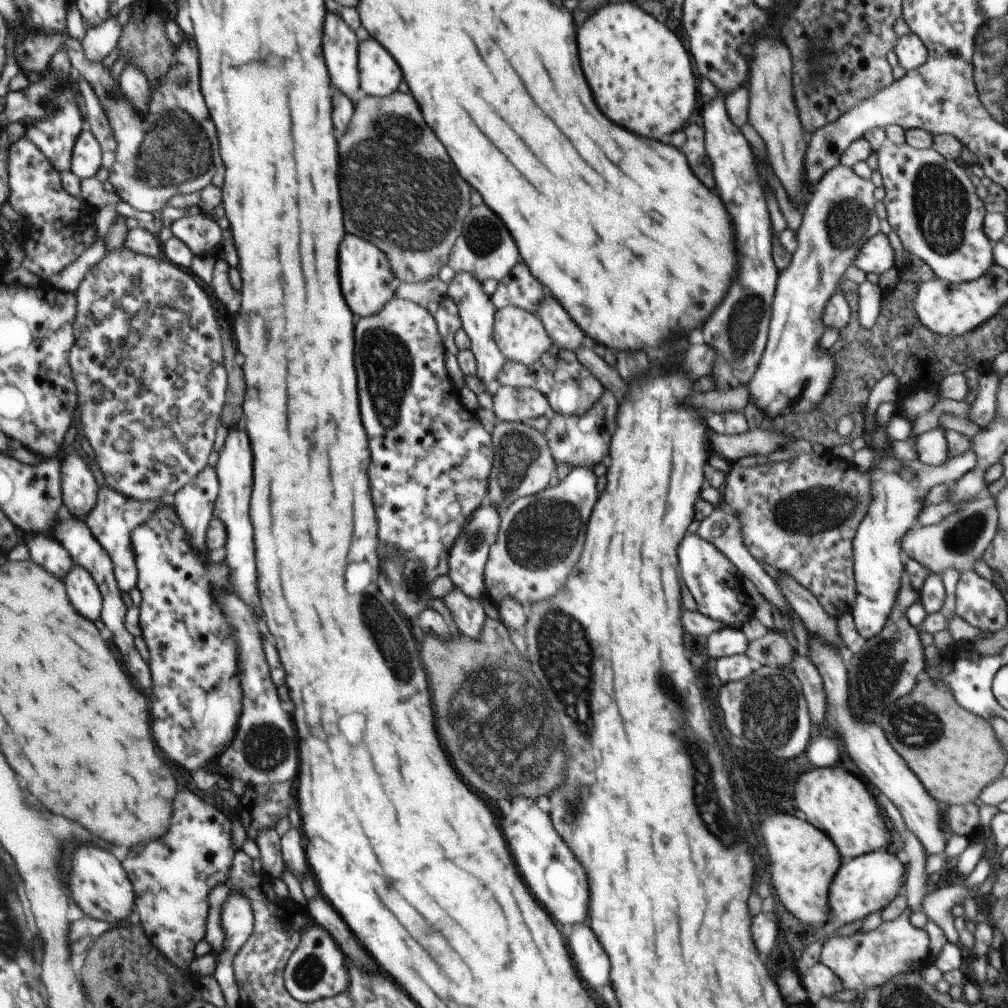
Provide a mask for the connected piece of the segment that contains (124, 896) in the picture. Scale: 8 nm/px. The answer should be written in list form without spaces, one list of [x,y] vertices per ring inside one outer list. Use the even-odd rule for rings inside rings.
[[[82,846],[78,854],[76,852],[72,854],[74,854],[74,860],[72,860],[74,876],[70,876],[70,894],[80,910],[85,915],[110,924],[135,917],[134,887],[125,866],[110,852],[94,846]]]

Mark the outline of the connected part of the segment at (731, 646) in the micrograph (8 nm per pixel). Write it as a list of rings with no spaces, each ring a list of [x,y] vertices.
[[[726,627],[707,636],[708,654],[718,660],[722,657],[745,653],[749,641],[740,628]]]

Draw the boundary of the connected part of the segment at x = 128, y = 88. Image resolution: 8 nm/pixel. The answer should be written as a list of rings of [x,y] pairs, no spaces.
[[[130,64],[120,74],[118,84],[120,84],[120,90],[126,96],[126,100],[134,106],[134,110],[146,114],[148,102],[150,102],[151,87],[144,72],[138,66]]]

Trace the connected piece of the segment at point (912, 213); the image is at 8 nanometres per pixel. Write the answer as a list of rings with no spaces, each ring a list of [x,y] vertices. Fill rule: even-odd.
[[[888,138],[877,152],[878,170],[886,191],[882,202],[886,206],[887,221],[898,234],[903,248],[930,266],[938,279],[960,284],[984,276],[994,264],[994,244],[984,232],[983,222],[987,212],[983,200],[976,195],[975,186],[970,181],[970,173],[934,149],[918,150],[908,144],[896,146]]]

